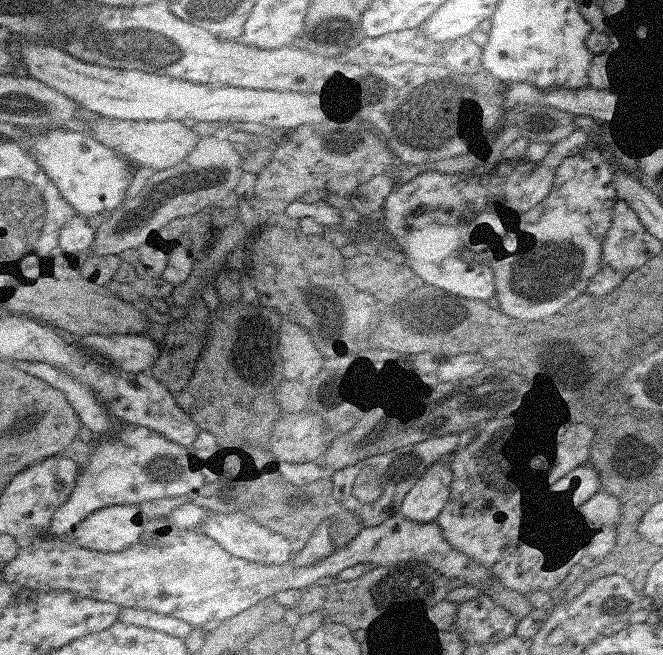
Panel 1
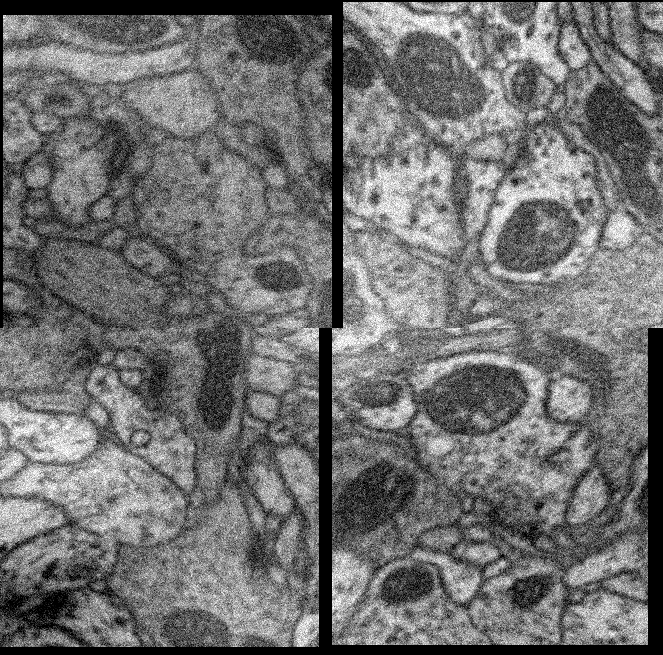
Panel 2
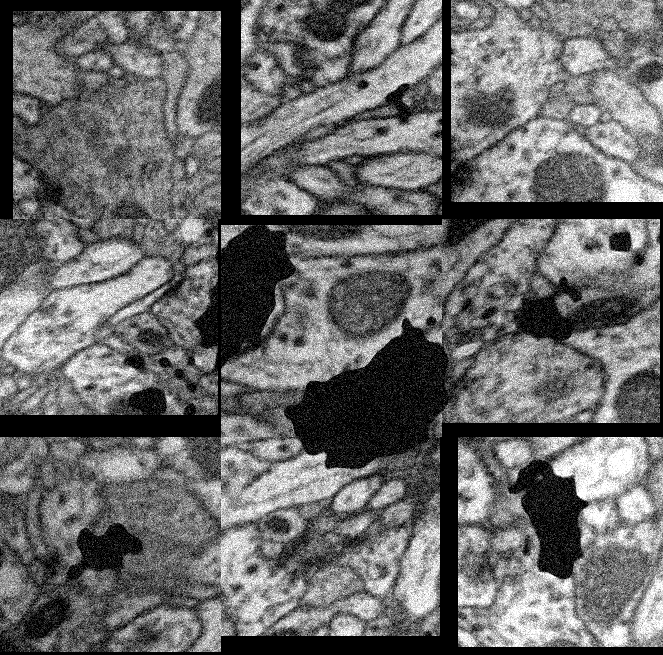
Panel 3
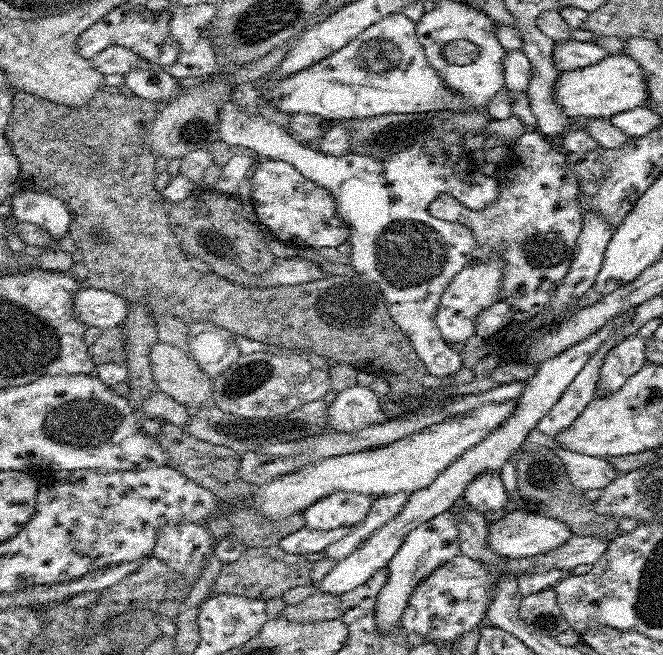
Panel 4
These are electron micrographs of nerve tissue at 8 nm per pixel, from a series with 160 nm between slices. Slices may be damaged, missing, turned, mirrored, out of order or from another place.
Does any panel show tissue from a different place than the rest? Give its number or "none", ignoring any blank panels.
none

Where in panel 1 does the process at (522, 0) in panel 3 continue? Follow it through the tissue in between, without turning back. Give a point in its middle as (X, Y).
(77, 237)

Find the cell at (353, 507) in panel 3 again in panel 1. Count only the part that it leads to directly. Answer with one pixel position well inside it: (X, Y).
(427, 497)

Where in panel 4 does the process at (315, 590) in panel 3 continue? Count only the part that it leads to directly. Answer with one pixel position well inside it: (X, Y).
(317, 607)

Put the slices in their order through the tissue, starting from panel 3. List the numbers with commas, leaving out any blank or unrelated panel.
3, 4, 1, 2

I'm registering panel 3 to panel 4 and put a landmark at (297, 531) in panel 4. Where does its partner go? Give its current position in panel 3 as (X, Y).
(335, 501)

